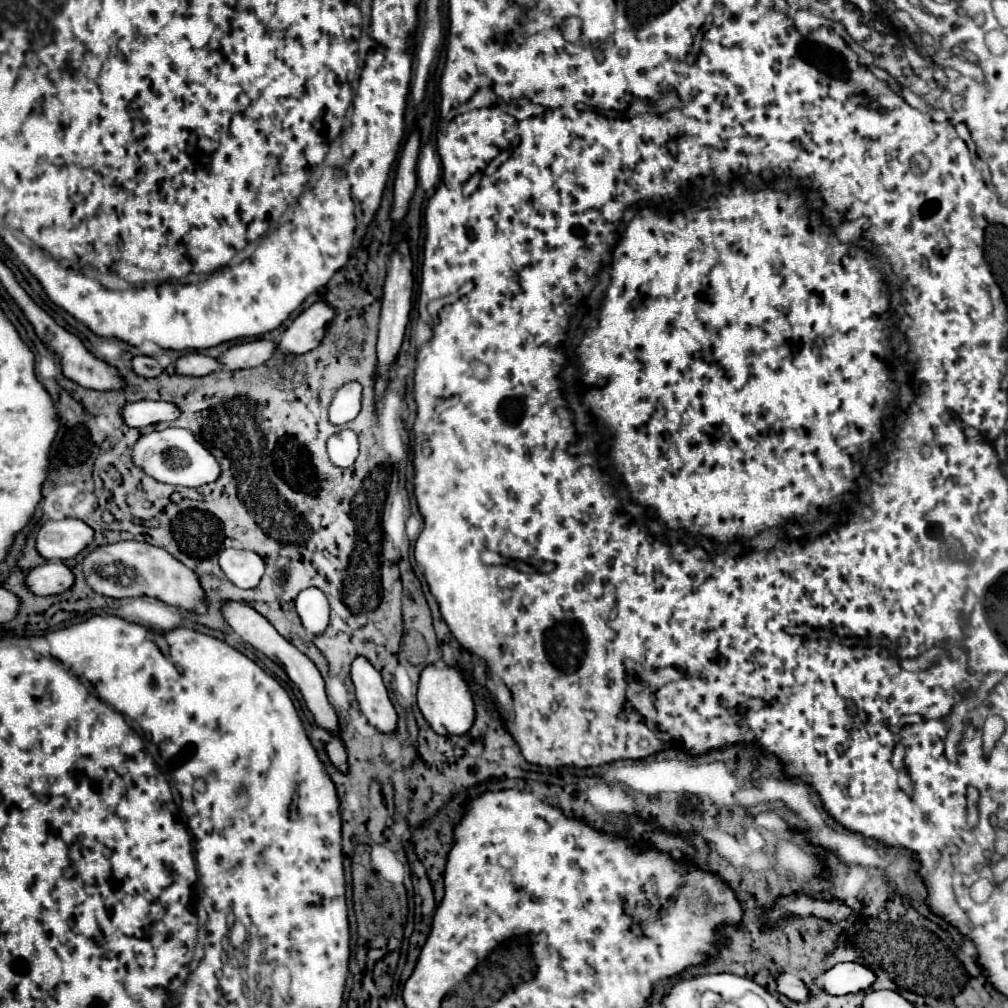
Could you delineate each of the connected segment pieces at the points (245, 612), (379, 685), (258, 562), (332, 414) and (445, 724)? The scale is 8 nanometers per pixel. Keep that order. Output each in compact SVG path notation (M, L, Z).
M231 600L231 602L225 602L225 604L223 604L221 614L223 614L223 620L231 626L231 630L233 630L237 636L243 638L243 642L251 644L255 650L259 650L261 654L265 654L267 658L271 658L275 664L279 664L279 666L287 672L287 676L299 686L299 690L301 690L301 694L303 694L303 698L305 698L307 708L309 708L309 710L313 712L313 716L315 716L315 722L331 734L331 738L327 740L327 746L325 746L331 762L333 762L341 772L347 772L347 752L345 752L343 742L341 742L339 736L337 736L337 714L335 714L333 706L331 706L329 700L327 700L325 684L323 684L323 678L321 678L317 666L315 666L303 652L299 652L289 640L285 640L285 638L271 626L271 622L269 622L265 616L261 616L253 606Z
M357 656L351 664L351 680L359 708L369 724L381 732L393 732L397 726L397 714L379 670L365 656Z
M227 548L219 554L219 566L239 588L255 588L265 572L265 562L255 552L235 548Z
M349 382L337 388L329 404L329 422L333 422L335 426L351 422L359 414L359 410L361 410L361 384Z
M427 666L421 672L417 706L423 714L423 718L429 722L429 726L441 736L465 734L471 728L473 718L475 718L475 708L473 708L469 686L461 678L461 672L457 668L449 668L449 666L445 666L443 670L439 670L437 666Z

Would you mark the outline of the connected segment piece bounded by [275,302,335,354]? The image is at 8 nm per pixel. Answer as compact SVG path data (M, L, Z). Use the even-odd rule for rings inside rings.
M315 302L303 310L277 342L279 354L305 354L319 346L335 312L327 302Z

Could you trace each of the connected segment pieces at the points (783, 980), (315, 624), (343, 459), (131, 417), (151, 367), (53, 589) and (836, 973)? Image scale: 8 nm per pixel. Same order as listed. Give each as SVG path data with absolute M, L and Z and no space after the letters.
M777 972L777 974L771 974L771 978L775 980L779 994L797 1002L803 1002L809 998L807 986L793 972Z
M307 588L299 592L295 604L297 604L297 614L301 618L303 628L313 636L323 634L329 622L327 596L319 588Z
M341 430L333 434L327 440L327 454L329 454L329 462L333 462L335 466L339 468L351 466L359 454L357 434L353 430Z
M141 400L141 402L127 402L121 410L123 422L131 428L145 428L151 424L175 420L179 416L179 410L175 404L169 402L153 402L153 400Z
M135 356L131 360L131 364L133 364L133 372L143 378L155 378L163 372L163 368L157 364L157 360L149 358L149 356Z
M47 560L25 574L25 586L37 596L59 594L73 584L71 570L61 560Z
M851 962L851 964L831 966L823 974L819 974L813 982L827 994L843 996L843 994L857 994L871 988L873 980L875 980L875 974L869 968L865 968L863 964Z

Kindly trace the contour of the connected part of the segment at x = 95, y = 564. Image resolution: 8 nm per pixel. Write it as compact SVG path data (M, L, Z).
M125 540L125 542L97 546L79 562L79 568L85 576L85 582L97 594L103 594L103 596L111 596L111 598L153 596L163 600L165 604L171 604L183 610L193 610L199 614L207 610L203 600L203 588L199 584L197 574L189 570L185 564L181 564L179 560L175 560L163 548L155 548L145 542Z

